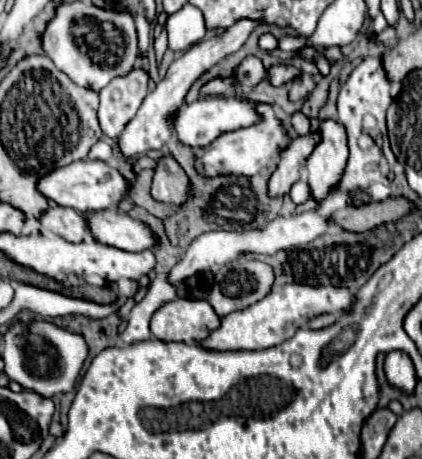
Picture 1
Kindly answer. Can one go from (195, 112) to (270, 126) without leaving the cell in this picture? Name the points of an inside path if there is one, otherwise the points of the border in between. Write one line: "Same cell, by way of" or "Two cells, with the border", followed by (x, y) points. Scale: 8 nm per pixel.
Two cells, with the border (199, 150), (211, 145), (220, 135), (260, 123), (262, 116), (257, 110), (258, 103)

